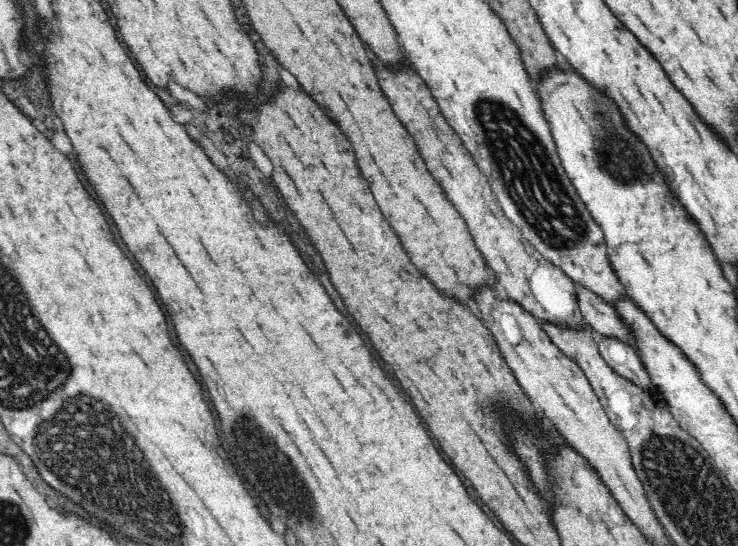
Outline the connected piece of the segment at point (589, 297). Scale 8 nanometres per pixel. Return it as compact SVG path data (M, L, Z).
M575 284L575 286L576 293L578 293L578 306L584 315L585 322L591 326L594 333L617 338L636 349L637 342L634 340L634 333L624 323L624 319L618 317L614 307L597 296L597 294L591 292L591 290L578 284Z

